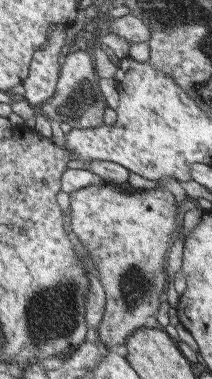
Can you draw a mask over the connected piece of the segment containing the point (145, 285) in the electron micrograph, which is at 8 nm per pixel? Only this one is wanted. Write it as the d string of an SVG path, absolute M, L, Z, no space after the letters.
M103 180L99 186L87 186L68 193L68 202L71 232L82 246L82 252L104 290L106 301L97 326L97 340L105 348L125 344L131 330L143 327L145 318L153 316L159 306L159 294L165 286L163 254L177 228L173 194L160 183L155 188L124 192Z

